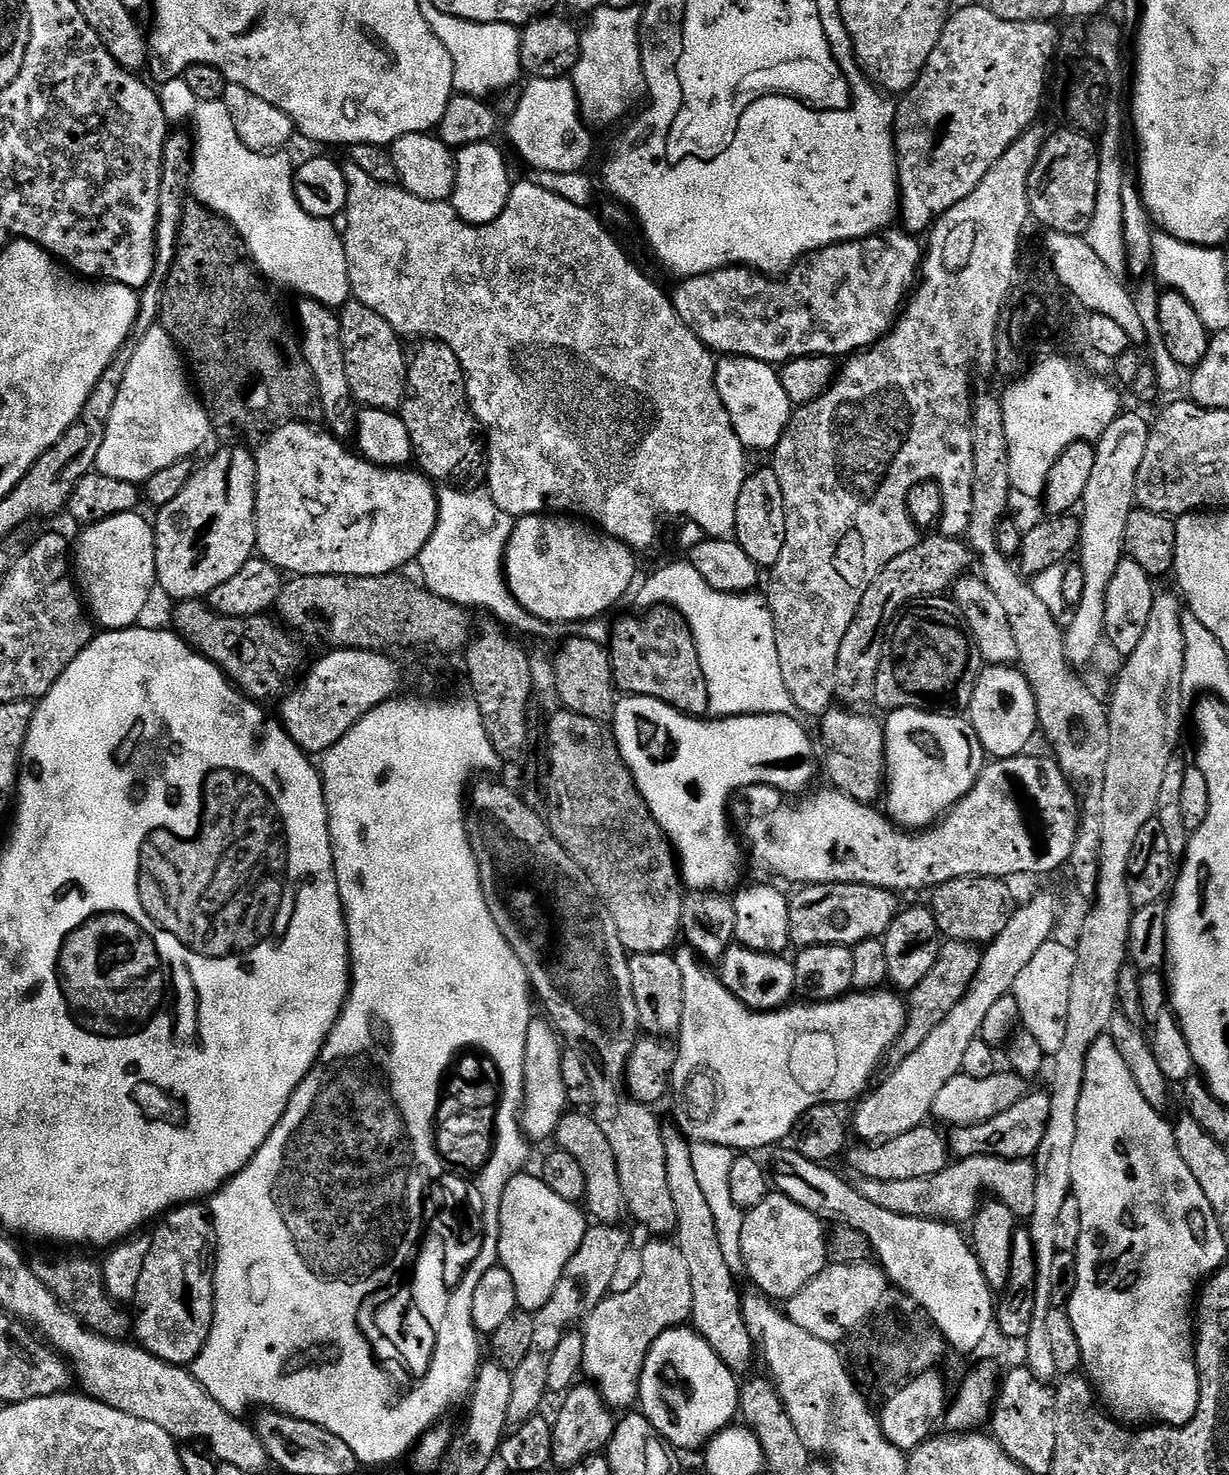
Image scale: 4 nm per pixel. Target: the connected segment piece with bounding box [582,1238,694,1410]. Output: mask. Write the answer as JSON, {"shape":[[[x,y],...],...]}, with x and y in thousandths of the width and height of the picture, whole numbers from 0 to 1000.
{"shape":[[[544,839],[528,841],[521,846],[522,866],[519,866],[518,871],[509,875],[509,877],[498,876],[492,879],[474,898],[474,932],[499,956],[511,956],[513,952],[518,951],[526,918],[529,918],[529,913],[532,913],[534,908],[542,904],[542,902],[559,898],[563,894],[565,875],[561,875],[561,863],[555,853],[555,847],[552,847],[550,843]]]}

